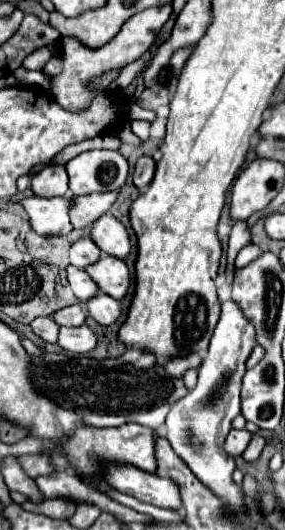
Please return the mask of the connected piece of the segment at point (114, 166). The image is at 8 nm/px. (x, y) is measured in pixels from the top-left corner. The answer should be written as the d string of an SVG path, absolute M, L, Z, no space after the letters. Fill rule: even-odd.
M108 149L80 153L66 163L66 169L74 195L120 189L128 177L128 161L118 151Z

